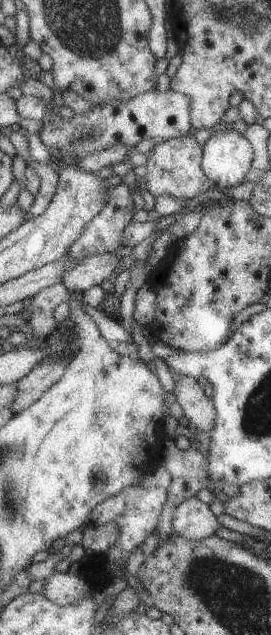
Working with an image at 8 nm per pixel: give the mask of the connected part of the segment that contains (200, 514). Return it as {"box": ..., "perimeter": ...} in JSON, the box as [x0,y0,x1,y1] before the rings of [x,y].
{"box":[171,495,221,540],"perimeter":[[[191,495],[174,508],[171,526],[174,534],[187,540],[199,540],[214,534],[221,524],[216,521],[208,504]]]}

